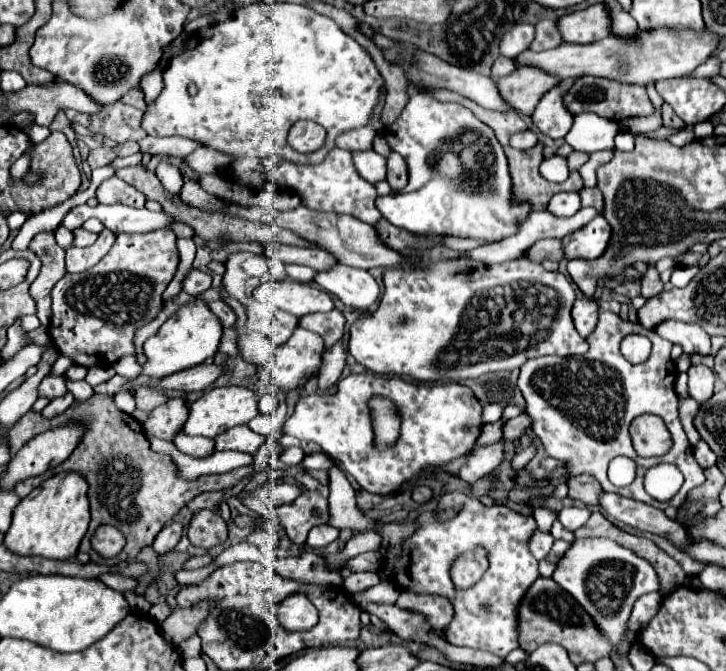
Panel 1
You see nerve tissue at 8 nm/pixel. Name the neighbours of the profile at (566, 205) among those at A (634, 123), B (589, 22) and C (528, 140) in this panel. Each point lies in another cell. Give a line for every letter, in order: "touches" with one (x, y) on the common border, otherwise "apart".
A: apart
B: apart
C: apart

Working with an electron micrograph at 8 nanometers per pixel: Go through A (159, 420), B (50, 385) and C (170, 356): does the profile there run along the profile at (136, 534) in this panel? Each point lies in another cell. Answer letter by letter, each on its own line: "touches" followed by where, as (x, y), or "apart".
A: touches (144, 430)
B: touches (59, 396)
C: apart

